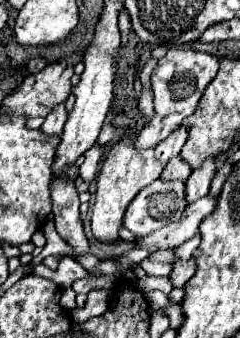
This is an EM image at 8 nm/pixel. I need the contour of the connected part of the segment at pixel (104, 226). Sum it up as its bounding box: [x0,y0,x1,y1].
[91,132,163,242]

